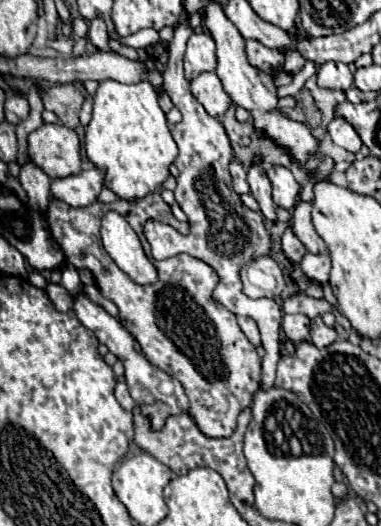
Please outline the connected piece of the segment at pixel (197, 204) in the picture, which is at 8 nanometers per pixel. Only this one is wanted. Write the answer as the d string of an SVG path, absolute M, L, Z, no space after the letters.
M183 20L175 28L175 36L169 44L169 60L167 70L163 72L165 80L165 92L173 100L173 106L183 114L183 120L175 126L171 126L171 134L175 144L179 146L179 156L175 160L175 166L179 168L177 176L177 188L175 188L175 200L183 208L183 212L189 218L189 234L182 235L171 226L149 219L144 224L145 238L151 246L151 256L155 260L165 260L177 254L189 254L193 258L199 258L207 262L217 274L219 284L213 292L213 300L223 304L233 314L245 314L253 318L261 332L261 344L265 348L263 356L263 388L273 388L275 380L275 368L279 362L279 330L281 330L281 318L283 312L279 304L271 298L249 298L243 294L241 288L241 268L249 264L249 260L257 260L261 256L271 254L271 234L263 224L261 212L247 210L239 198L237 192L233 192L231 176L229 176L229 162L233 158L233 148L229 144L227 132L223 124L209 116L205 108L191 96L189 82L183 74L183 56L185 56L185 44L193 30L189 28L187 20Z

